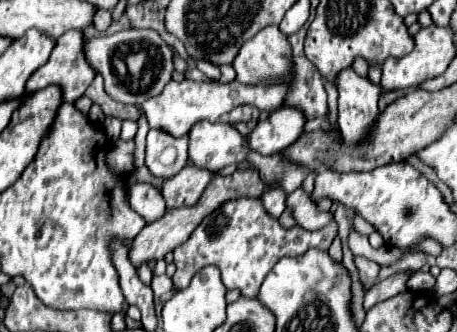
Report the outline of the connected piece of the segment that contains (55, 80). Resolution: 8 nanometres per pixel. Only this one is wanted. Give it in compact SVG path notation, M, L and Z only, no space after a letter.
M68 31L62 35L62 39L56 39L56 47L54 47L48 63L42 65L38 71L34 71L32 77L28 79L26 93L40 91L48 85L58 85L58 87L62 87L64 99L68 103L74 103L78 97L82 97L84 91L88 89L88 85L92 83L94 75L96 75L96 71L92 69L92 65L88 63L86 55L84 55L84 43L86 43L86 37L82 31Z

